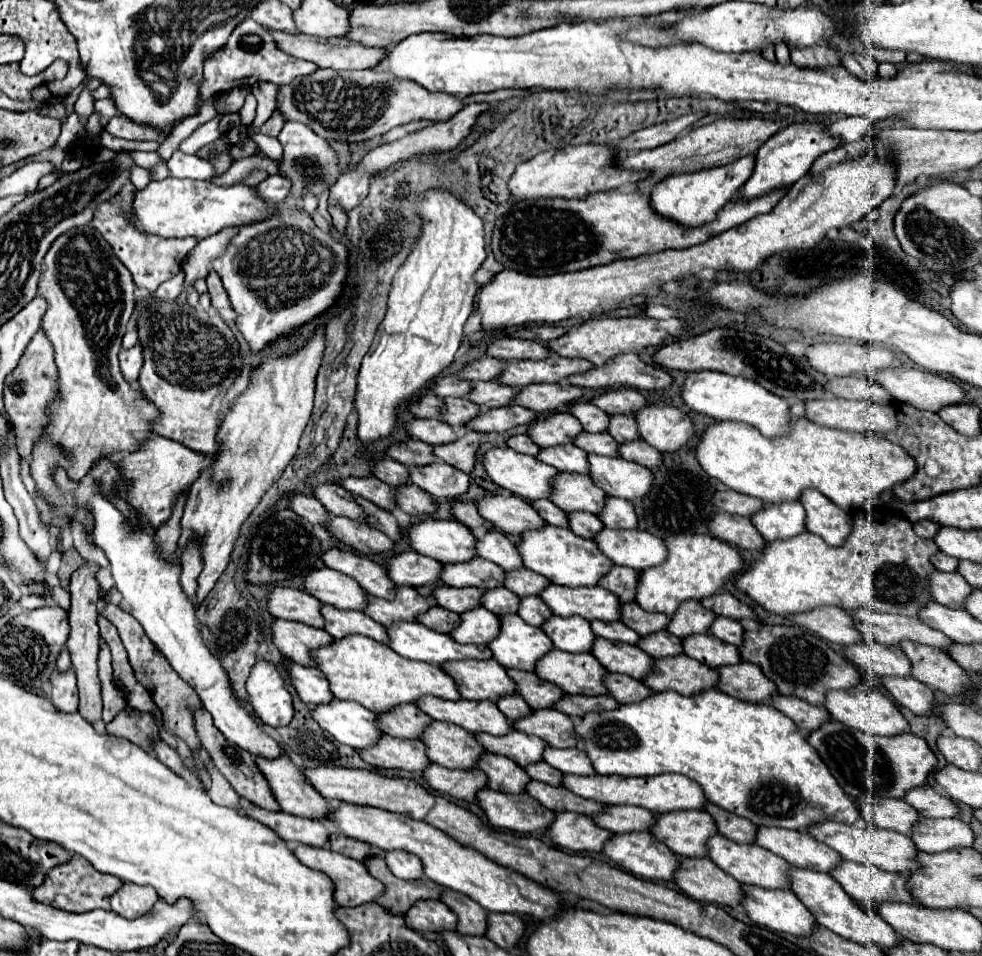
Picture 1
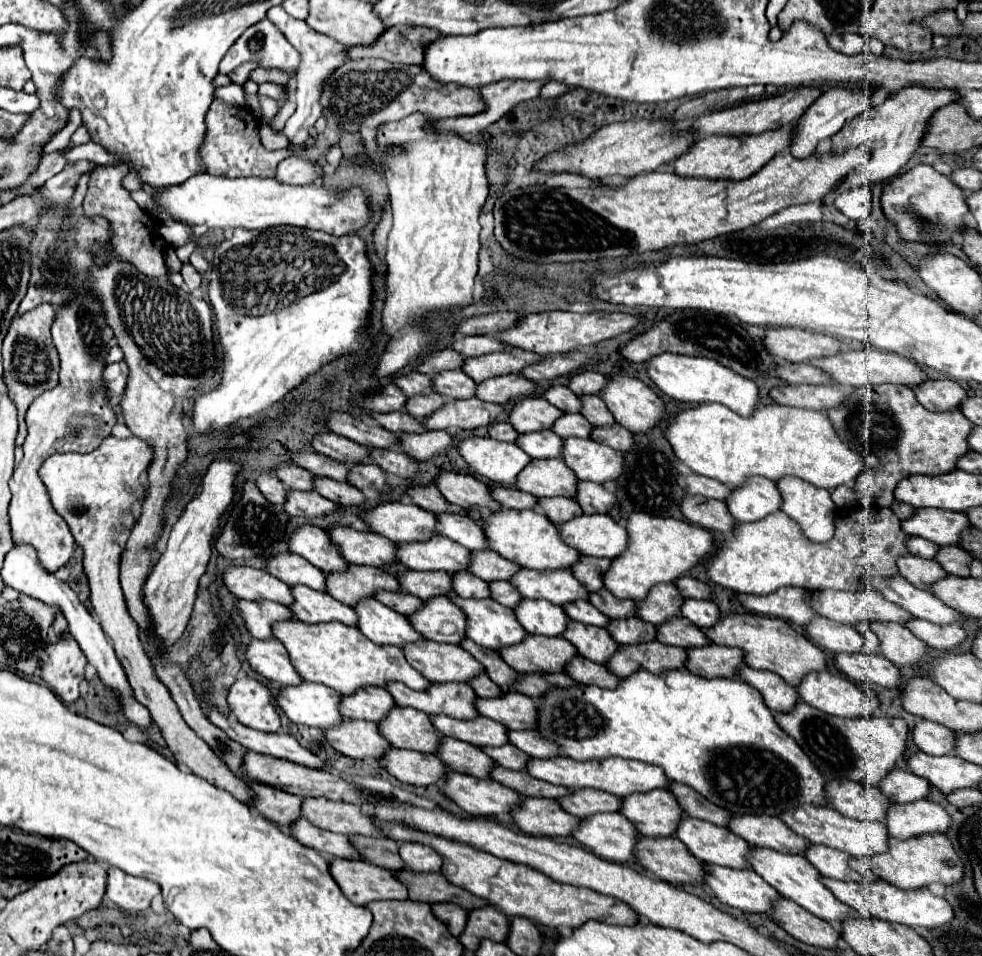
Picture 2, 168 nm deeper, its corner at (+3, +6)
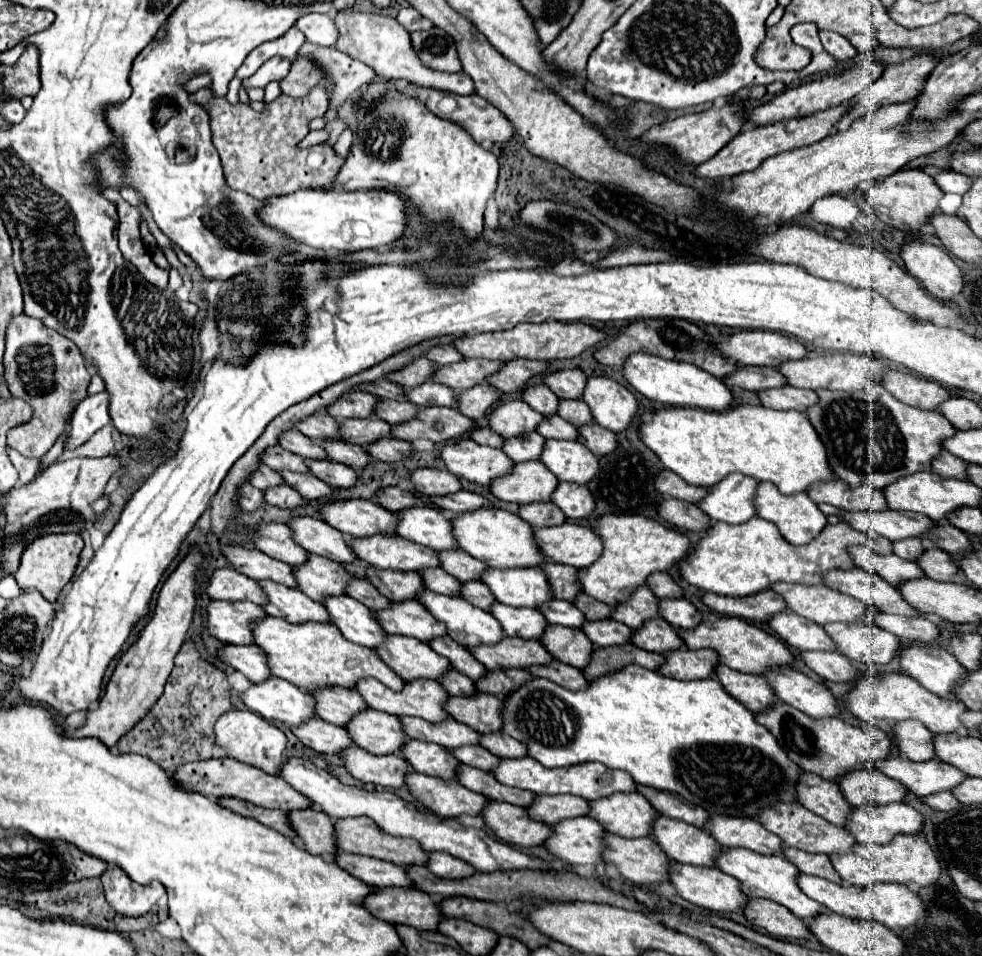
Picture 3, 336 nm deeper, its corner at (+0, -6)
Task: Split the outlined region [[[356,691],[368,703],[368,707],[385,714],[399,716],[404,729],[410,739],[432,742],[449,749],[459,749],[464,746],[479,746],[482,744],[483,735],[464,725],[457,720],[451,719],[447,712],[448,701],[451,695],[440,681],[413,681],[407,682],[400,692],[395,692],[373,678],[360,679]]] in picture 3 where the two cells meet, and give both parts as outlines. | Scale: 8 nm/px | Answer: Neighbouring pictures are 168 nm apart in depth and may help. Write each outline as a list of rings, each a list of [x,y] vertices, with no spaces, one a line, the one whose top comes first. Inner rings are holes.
[[[373,678],[360,679],[356,686],[356,691],[368,703],[368,707],[385,714],[393,714],[399,717],[419,717],[427,722],[440,723],[451,719],[451,714],[447,712],[448,701],[451,695],[440,681],[413,681],[407,682],[400,692],[395,692]]]
[[[400,717],[400,721],[410,739],[432,742],[449,749],[482,744],[483,735],[479,731],[457,720],[432,723],[419,717]]]

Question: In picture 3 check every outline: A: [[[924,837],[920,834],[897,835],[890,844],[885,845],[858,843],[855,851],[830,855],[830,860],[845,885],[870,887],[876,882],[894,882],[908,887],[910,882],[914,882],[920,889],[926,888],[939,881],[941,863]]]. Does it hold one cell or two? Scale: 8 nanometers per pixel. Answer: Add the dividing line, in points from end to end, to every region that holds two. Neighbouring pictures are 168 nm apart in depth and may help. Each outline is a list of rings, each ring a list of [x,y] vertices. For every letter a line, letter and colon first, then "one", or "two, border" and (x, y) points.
A: one

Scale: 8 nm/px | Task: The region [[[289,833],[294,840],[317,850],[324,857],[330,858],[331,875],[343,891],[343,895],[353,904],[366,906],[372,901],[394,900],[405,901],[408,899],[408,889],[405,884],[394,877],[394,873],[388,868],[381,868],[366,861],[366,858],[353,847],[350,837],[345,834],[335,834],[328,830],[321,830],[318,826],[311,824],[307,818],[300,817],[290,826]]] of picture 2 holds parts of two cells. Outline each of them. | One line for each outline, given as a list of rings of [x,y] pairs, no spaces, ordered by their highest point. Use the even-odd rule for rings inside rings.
[[[298,818],[290,826],[289,833],[294,837],[294,840],[308,848],[317,850],[324,857],[366,861],[366,858],[353,847],[350,837],[321,830],[318,826],[311,824],[307,818]]]
[[[330,858],[331,875],[353,904],[366,906],[372,901],[408,899],[405,884],[388,868],[368,861]]]

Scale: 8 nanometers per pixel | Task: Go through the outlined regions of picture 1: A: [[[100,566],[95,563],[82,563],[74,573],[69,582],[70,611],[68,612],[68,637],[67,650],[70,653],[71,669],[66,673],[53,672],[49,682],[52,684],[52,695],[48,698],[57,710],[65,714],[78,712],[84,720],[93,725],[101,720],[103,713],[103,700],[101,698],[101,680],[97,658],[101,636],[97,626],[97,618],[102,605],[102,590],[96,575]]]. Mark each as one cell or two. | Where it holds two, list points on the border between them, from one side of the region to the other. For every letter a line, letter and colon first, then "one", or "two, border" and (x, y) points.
A: two, border (71, 669), (74, 672), (78, 690), (78, 711)

